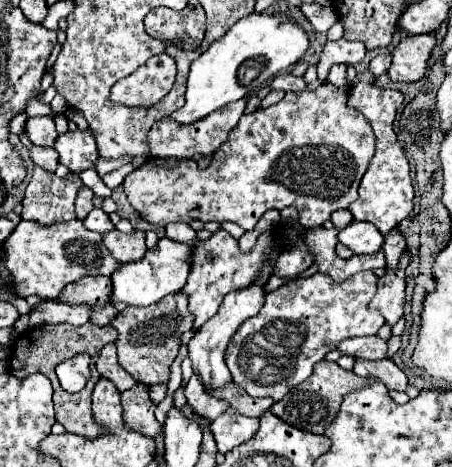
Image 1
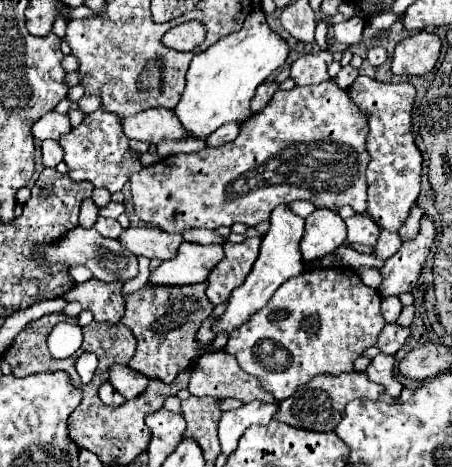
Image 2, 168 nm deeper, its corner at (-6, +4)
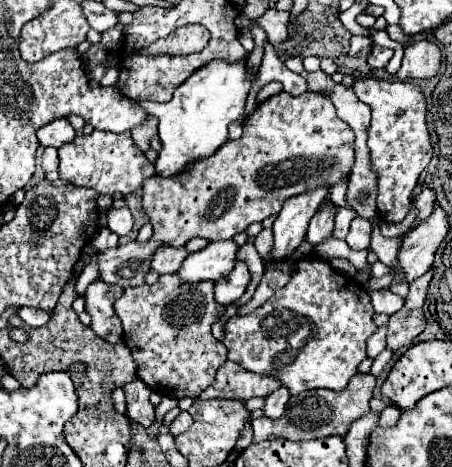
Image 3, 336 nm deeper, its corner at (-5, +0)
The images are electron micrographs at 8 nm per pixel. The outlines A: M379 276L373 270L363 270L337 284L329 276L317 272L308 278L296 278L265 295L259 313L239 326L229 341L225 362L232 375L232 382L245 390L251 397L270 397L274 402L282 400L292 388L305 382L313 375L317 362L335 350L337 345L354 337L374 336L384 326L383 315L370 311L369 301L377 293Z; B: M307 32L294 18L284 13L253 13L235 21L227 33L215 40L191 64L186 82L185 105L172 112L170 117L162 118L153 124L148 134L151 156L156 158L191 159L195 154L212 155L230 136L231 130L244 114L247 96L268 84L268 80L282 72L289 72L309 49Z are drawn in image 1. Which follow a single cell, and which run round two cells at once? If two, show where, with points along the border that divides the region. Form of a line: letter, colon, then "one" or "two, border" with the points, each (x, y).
A: one
B: two, border (246, 97), (244, 96), (226, 103), (203, 118), (190, 123), (180, 123), (169, 118)

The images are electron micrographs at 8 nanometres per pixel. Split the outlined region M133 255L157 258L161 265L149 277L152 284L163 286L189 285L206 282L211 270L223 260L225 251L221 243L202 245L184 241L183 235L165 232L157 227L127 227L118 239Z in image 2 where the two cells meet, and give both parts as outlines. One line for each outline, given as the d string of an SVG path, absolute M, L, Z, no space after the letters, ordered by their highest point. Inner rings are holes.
M127 227L118 239L133 255L172 260L184 241L183 235L165 232L157 227Z
M183 241L177 255L172 260L162 261L148 281L163 286L206 282L211 270L223 260L224 254L221 243L202 245Z

